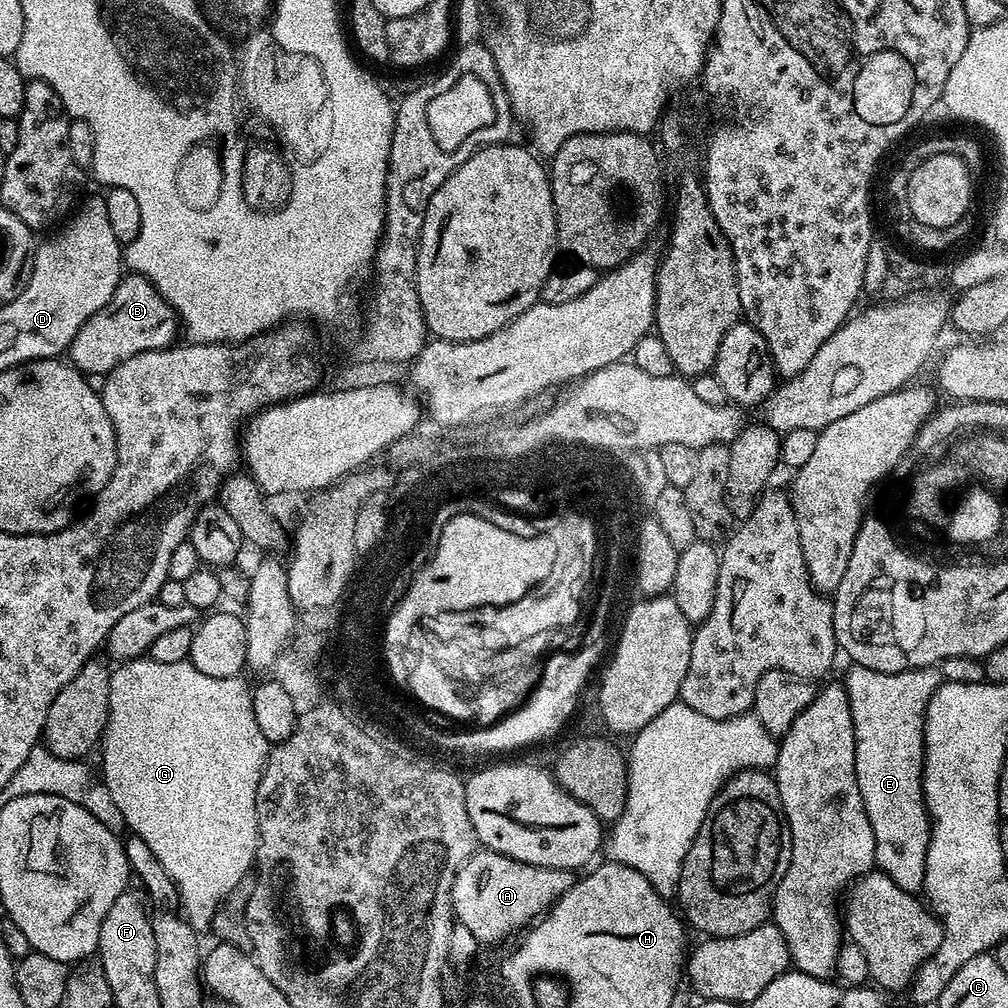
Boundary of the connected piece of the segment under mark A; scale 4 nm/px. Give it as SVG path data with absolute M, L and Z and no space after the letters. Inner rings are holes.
M478 850L454 878L452 914L455 923L466 926L466 930L474 934L477 945L500 944L507 936L515 937L543 916L562 894L566 894L566 890L570 890L570 886L576 884L577 879L577 873L567 868L530 866L506 858L506 854Z

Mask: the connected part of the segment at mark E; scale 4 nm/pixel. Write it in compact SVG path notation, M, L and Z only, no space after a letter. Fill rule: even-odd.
M852 664L842 677L854 722L854 774L874 830L875 867L902 890L913 894L924 887L926 850L932 819L924 801L924 715L928 700L942 683L939 667L908 672L879 672Z

